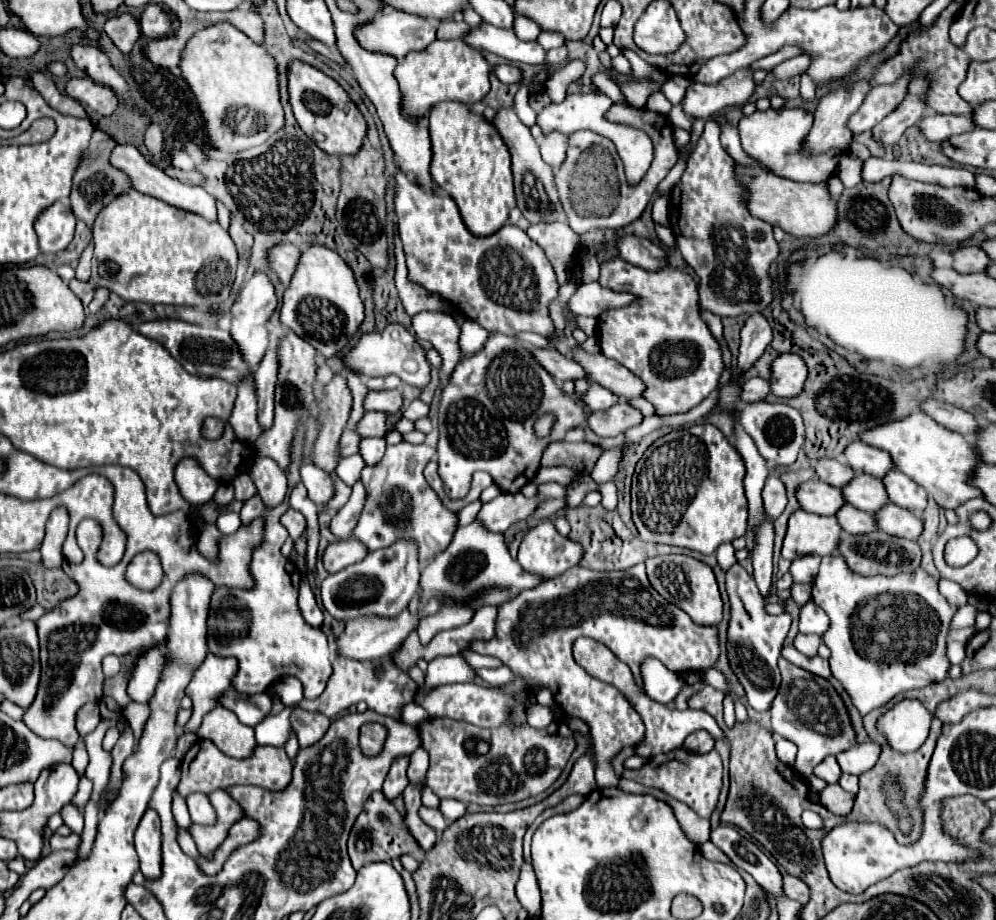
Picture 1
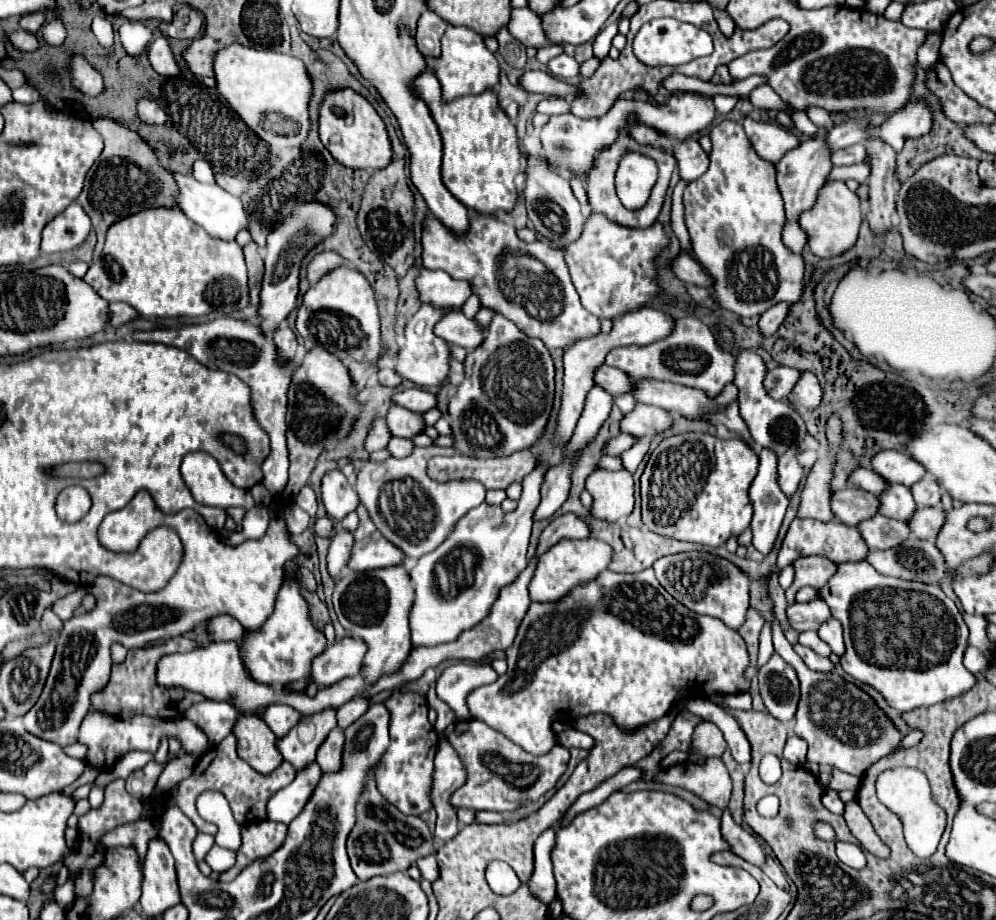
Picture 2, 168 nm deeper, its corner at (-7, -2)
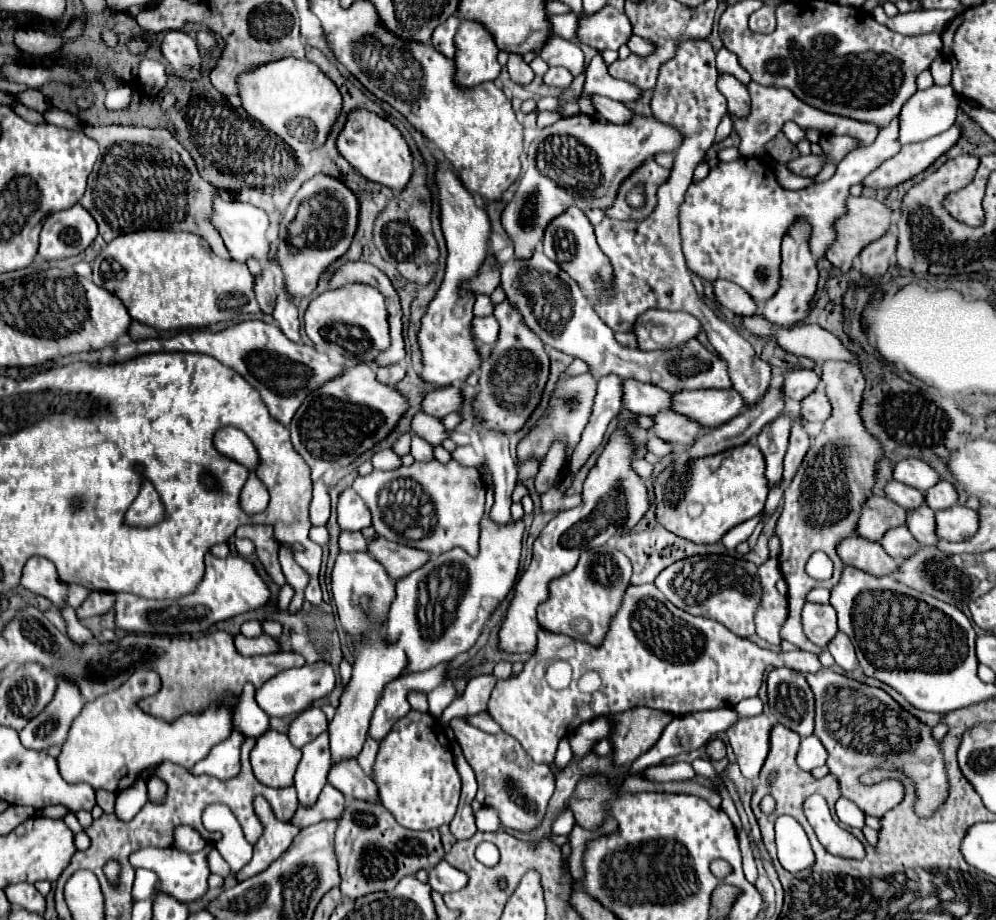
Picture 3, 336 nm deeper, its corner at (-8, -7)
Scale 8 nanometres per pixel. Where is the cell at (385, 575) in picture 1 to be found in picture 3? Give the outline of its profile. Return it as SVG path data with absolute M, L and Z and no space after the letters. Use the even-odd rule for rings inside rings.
M371 631L371 635L367 637L367 647L361 645L357 649L353 677L351 677L349 685L345 687L345 693L341 697L341 705L337 707L335 719L329 723L331 763L341 763L347 759L355 759L359 755L359 751L363 749L365 737L367 737L367 729L369 729L369 721L373 717L375 703L377 703L383 687L389 681L397 679L403 673L405 665L407 665L407 657L405 657L405 651L401 649L401 645L397 645L397 643L387 645L387 639L381 631Z

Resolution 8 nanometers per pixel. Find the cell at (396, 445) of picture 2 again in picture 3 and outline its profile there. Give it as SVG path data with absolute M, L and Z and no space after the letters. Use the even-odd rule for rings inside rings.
M417 435L411 441L411 455L415 455L415 461L431 461L433 457L433 445L429 445L425 439L419 439Z

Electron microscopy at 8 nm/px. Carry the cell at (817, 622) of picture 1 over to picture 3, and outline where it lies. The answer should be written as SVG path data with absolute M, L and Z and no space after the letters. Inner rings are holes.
M841 631L835 635L835 639L829 643L827 647L835 659L835 663L843 669L843 671L853 671L859 667L857 657L855 657L855 649L851 647L851 639L847 639L847 635L843 635Z

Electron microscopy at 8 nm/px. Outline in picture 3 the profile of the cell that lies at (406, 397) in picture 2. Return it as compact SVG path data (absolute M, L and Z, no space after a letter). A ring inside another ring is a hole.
M459 385L435 389L423 399L423 411L437 419L443 419L449 413L457 413L461 407L463 407L463 393Z

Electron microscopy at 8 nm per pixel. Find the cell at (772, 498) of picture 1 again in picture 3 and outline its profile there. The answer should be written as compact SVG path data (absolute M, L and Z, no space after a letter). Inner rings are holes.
M797 417L793 427L791 427L791 437L789 437L789 449L787 449L787 455L785 455L785 471L783 471L783 477L785 477L785 483L789 485L799 463L803 461L807 449L809 449L809 435L803 431L803 419Z

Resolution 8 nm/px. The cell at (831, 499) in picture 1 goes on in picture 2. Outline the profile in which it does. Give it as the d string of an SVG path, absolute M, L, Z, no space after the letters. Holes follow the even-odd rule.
M860 488L838 490L832 494L830 502L832 502L836 520L840 520L848 526L858 526L862 520L872 518L878 512L876 496L870 492L864 492Z

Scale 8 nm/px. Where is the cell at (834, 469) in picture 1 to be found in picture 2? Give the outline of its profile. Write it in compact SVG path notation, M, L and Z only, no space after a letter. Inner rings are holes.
M856 468L850 474L848 482L852 486L858 486L858 488L872 492L872 494L880 494L886 488L886 480L882 476L878 476L874 470L866 470L866 468Z

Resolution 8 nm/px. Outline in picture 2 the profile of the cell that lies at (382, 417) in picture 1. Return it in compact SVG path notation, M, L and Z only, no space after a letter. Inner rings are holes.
M392 406L386 414L386 424L388 424L388 430L392 436L398 436L398 438L412 438L414 434L422 432L424 428L424 422L422 422L422 416L402 408L402 406Z

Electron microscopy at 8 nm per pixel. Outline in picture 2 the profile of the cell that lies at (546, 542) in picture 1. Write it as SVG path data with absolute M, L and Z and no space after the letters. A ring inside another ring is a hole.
M596 538L584 540L562 540L558 546L546 550L546 554L538 556L538 566L534 568L534 578L530 580L530 598L534 602L556 602L568 590L584 580L594 580L606 566L610 564L612 548Z

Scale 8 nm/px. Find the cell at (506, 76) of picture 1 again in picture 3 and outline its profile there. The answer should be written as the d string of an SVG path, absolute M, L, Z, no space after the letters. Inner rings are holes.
M597 97L597 99L595 99L595 107L597 107L597 111L599 111L603 117L607 117L607 121L611 121L611 123L629 123L629 121L633 119L633 115L635 115L627 105L619 103L619 101L603 99L603 97Z

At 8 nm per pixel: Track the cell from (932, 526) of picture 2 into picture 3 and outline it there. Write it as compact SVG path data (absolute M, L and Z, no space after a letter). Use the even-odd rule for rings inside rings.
M955 505L937 513L937 535L947 541L965 541L979 529L979 513Z

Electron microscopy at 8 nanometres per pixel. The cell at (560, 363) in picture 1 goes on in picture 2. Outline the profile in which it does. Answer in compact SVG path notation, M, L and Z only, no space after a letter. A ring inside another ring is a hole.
M602 364L598 368L598 372L594 372L594 384L606 388L608 394L612 394L612 396L618 396L618 394L630 392L632 378L628 374L624 374L622 370L618 370L618 368Z

